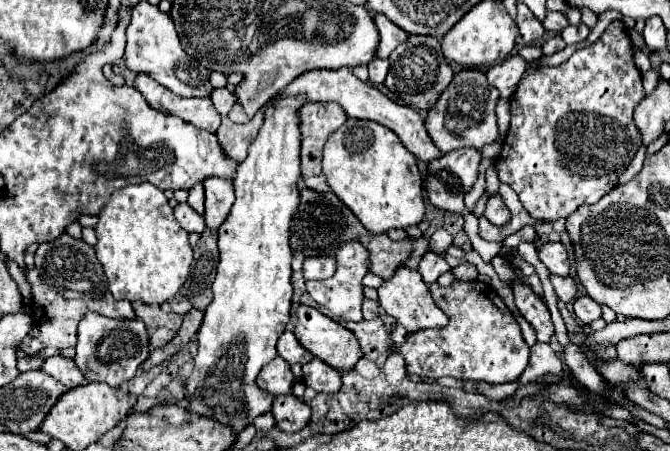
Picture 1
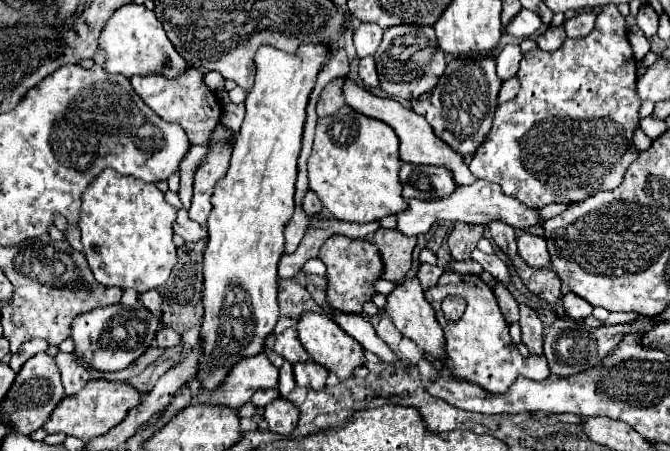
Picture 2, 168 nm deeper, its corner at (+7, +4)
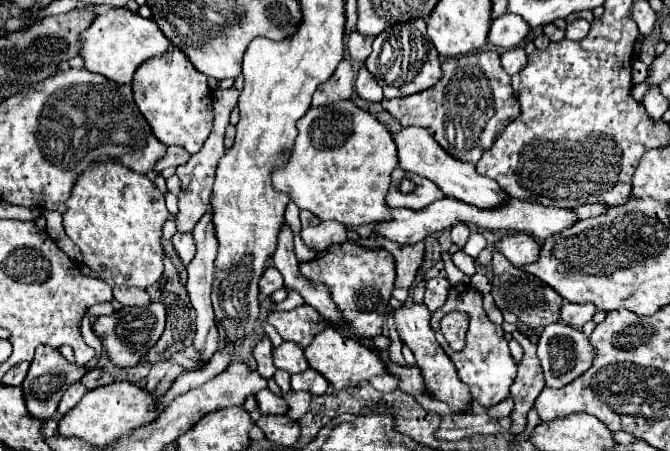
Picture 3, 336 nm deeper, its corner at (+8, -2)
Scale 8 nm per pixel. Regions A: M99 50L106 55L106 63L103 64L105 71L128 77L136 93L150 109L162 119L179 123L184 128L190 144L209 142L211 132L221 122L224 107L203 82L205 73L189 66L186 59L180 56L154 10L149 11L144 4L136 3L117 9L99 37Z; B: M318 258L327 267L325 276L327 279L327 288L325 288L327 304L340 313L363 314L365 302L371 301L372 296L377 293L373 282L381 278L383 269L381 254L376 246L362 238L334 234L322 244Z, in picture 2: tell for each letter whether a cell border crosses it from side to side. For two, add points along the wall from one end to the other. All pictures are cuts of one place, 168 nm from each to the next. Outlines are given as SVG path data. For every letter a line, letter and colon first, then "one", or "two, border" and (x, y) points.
A: two, border (189, 66), (185, 73), (175, 78), (169, 79), (155, 73), (136, 74), (129, 78)
B: one

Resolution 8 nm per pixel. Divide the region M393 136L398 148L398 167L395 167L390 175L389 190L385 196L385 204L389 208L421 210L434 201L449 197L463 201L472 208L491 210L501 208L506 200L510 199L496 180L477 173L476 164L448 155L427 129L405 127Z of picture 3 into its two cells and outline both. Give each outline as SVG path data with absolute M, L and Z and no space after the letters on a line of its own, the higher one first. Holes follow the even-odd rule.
M405 127L395 132L394 140L398 148L398 166L405 171L433 181L445 197L463 201L466 205L480 210L501 208L509 195L501 190L497 181L477 173L476 164L455 159L433 139L427 129L422 127Z
M398 166L390 175L385 204L389 208L421 210L442 198L445 198L445 194L433 181L405 171Z

